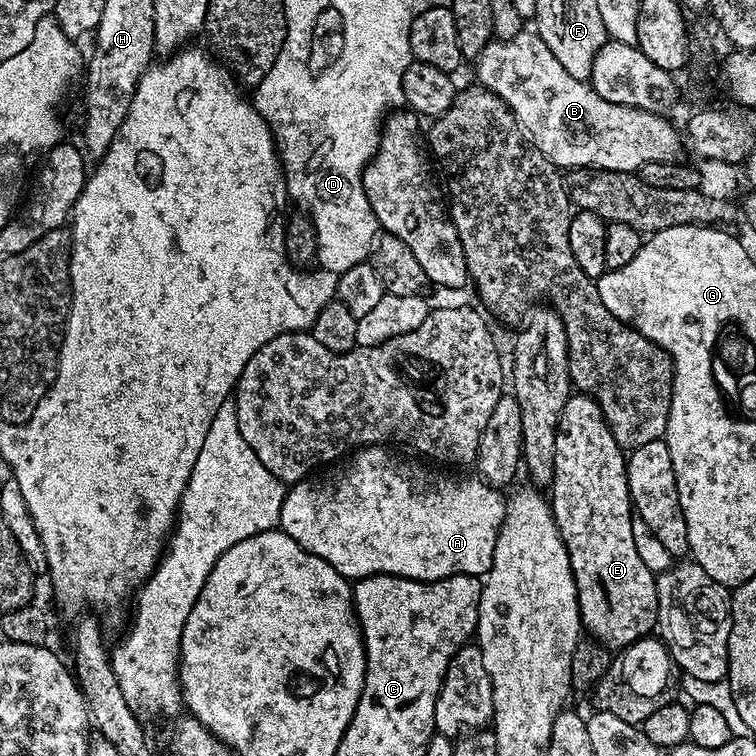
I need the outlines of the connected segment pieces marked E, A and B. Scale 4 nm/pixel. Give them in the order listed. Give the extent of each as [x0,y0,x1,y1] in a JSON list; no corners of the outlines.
[[550,394,658,650],[278,446,508,582],[474,30,682,173]]

